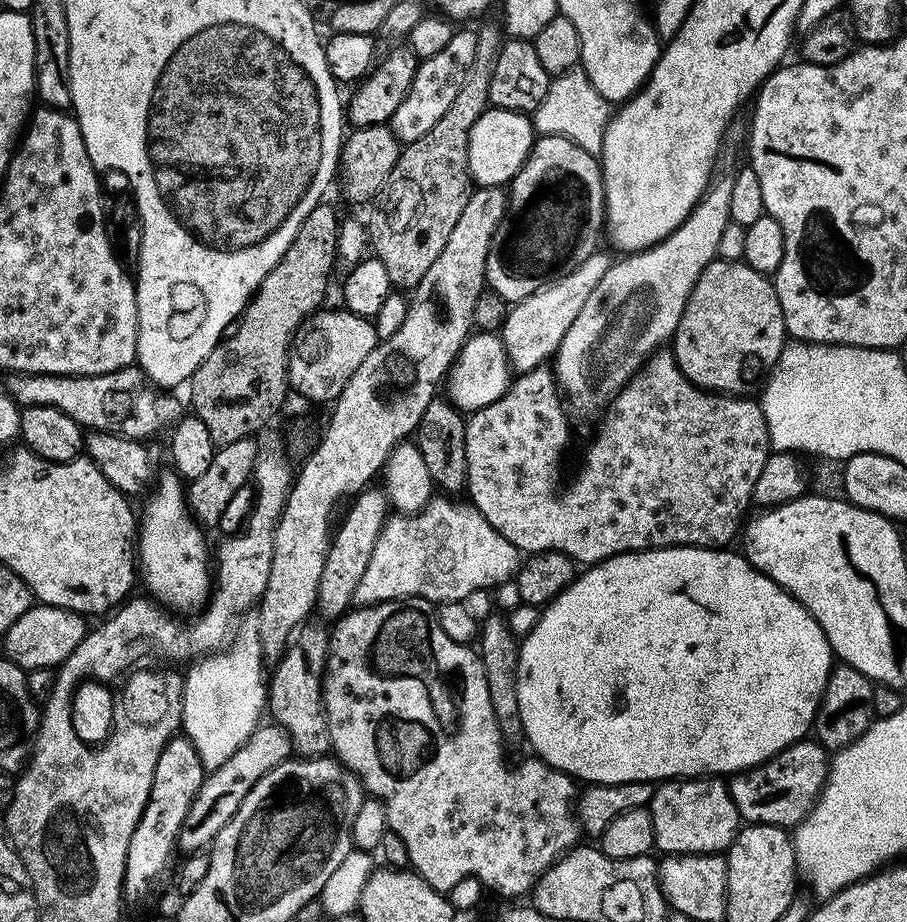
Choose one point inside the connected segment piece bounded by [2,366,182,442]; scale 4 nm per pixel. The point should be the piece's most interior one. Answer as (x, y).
(125, 402)

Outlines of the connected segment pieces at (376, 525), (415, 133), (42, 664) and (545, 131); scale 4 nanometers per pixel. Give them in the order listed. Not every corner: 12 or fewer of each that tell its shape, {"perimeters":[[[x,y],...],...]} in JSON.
{"perimeters":[[[383,487],[356,493],[328,545],[315,611],[353,607],[390,515]],[[453,31],[417,63],[390,121],[413,144],[454,106],[476,57],[475,31]],[[39,602],[3,633],[3,655],[25,670],[63,664],[89,625]],[[577,66],[549,83],[530,119],[596,154],[610,101]]]}

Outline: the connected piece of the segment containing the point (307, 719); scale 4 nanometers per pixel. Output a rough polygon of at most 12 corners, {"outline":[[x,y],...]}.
{"outline":[[296,629],[266,708],[300,758],[329,755],[329,629]]}

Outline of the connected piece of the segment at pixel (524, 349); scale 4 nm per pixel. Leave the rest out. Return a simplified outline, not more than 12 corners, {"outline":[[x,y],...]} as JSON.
{"outline":[[580,274],[517,300],[498,335],[513,373],[553,359],[588,291]]}

